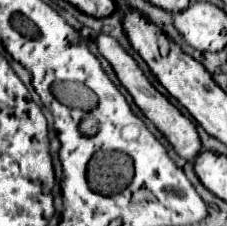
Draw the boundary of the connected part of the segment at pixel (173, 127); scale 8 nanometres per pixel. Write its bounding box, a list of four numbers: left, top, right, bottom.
[98,33,202,161]

